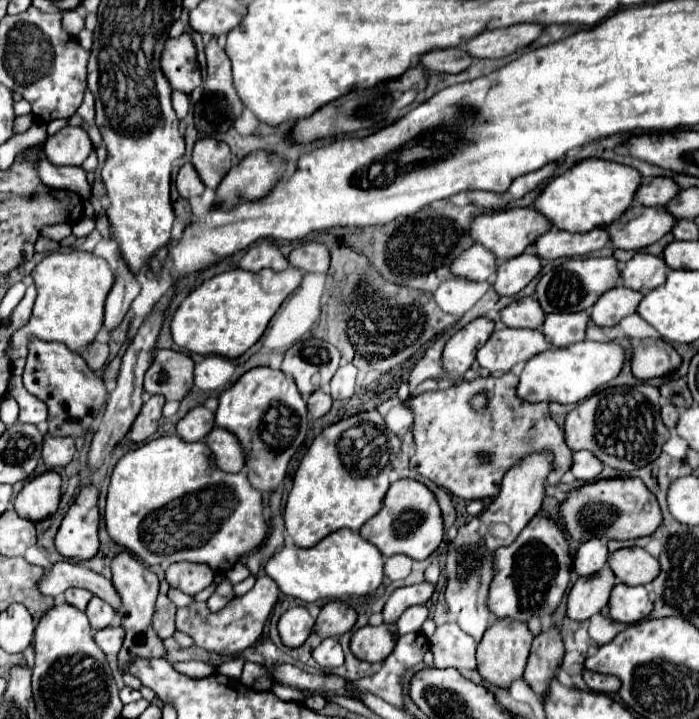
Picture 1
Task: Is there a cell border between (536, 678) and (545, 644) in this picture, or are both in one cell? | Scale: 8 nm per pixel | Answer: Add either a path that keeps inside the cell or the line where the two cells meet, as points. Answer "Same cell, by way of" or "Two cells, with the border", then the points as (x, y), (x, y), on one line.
Same cell, by way of (543, 661)

